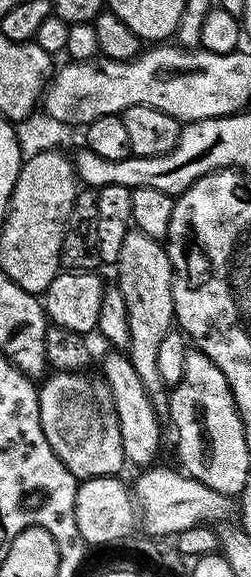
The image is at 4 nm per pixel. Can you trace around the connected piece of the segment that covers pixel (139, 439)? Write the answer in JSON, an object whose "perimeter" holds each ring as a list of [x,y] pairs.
{"perimeter":[[[109,351],[103,357],[101,376],[106,381],[113,395],[113,403],[117,411],[117,423],[121,427],[121,443],[123,455],[128,466],[151,467],[156,464],[155,456],[159,453],[159,421],[149,395],[145,391],[145,383],[141,383],[141,375],[133,367],[130,356],[123,351]]]}

